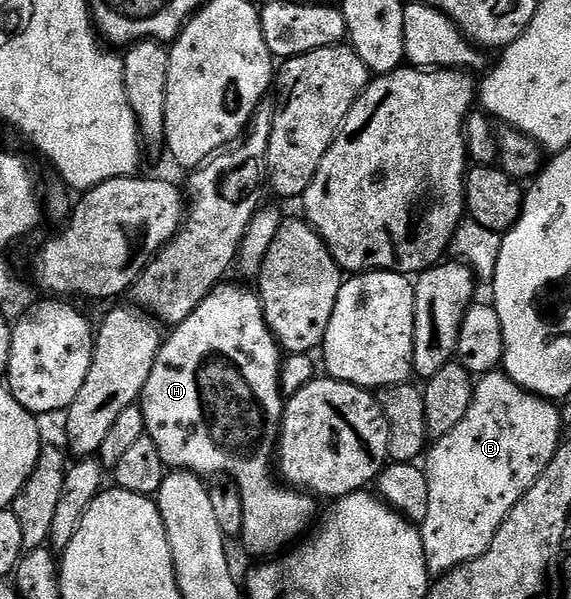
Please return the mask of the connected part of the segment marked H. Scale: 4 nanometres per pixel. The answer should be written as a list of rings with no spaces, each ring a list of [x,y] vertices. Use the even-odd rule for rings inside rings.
[[[228,285],[215,286],[206,296],[206,300],[202,300],[202,304],[198,304],[198,308],[194,308],[194,312],[190,312],[190,316],[186,316],[186,320],[182,320],[180,325],[171,331],[172,335],[169,338],[167,335],[163,339],[158,356],[154,360],[154,368],[150,368],[150,376],[146,379],[146,384],[140,393],[138,405],[141,408],[142,416],[145,417],[146,437],[154,440],[154,444],[158,444],[158,452],[162,456],[165,467],[172,470],[188,470],[192,474],[201,476],[220,474],[216,476],[223,476],[227,481],[236,483],[236,487],[240,489],[242,508],[244,509],[242,541],[244,541],[244,546],[250,553],[257,554],[260,560],[264,560],[269,556],[279,555],[285,548],[291,547],[293,543],[303,539],[309,533],[310,527],[318,518],[318,513],[316,514],[317,499],[311,493],[281,484],[274,473],[274,459],[278,454],[280,422],[284,419],[284,404],[286,401],[280,391],[282,351],[279,342],[272,337],[270,328],[264,319],[264,309],[260,303],[259,293],[255,289],[247,290],[244,286]]]

